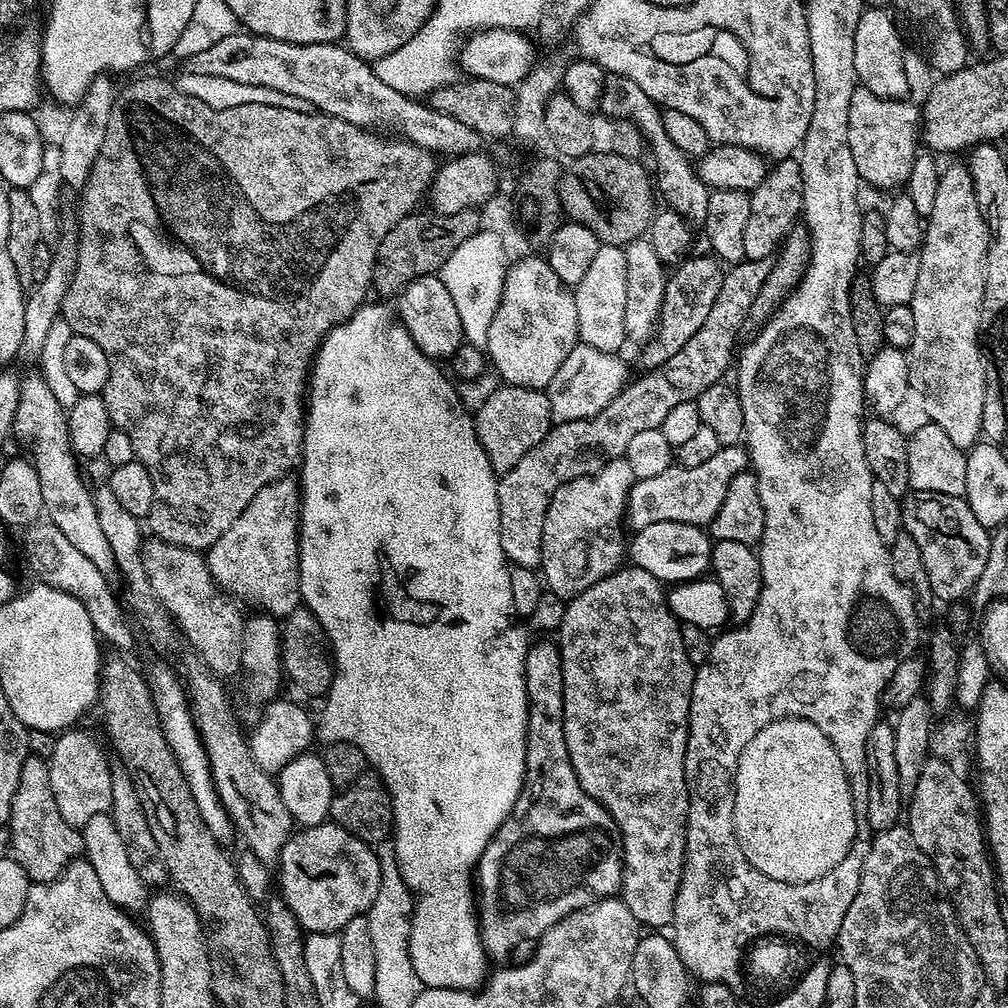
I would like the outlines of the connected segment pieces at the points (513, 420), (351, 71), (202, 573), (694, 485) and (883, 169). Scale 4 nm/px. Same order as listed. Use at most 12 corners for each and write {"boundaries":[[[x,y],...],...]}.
{"boundaries":[[[497,386],[475,409],[478,442],[497,474],[554,423],[547,391]],[[238,30],[187,75],[269,87],[444,158],[482,137],[340,42]],[[150,538],[142,564],[214,675],[241,671],[246,620],[197,549]],[[740,444],[671,466],[628,495],[633,533],[654,522],[711,525],[749,467]],[[850,94],[850,154],[865,185],[907,185],[921,105]]]}

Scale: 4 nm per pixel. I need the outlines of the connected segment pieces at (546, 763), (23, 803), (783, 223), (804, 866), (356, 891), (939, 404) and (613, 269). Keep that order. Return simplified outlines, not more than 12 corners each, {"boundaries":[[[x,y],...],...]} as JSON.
{"boundaries":[[[529,643],[524,785],[474,869],[493,965],[620,891],[559,643]],[[29,755],[6,825],[32,884],[84,856],[48,761]],[[799,159],[769,167],[750,194],[744,259],[776,254],[801,219]],[[816,723],[743,747],[734,842],[751,867],[816,881],[858,838],[837,748]],[[331,822],[282,846],[279,895],[305,933],[339,934],[382,878]],[[967,163],[926,218],[908,379],[929,421],[981,439],[990,225]],[[601,244],[574,286],[579,341],[626,344],[626,258]]]}

